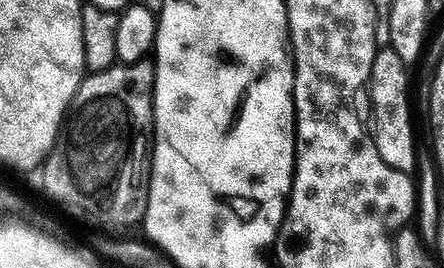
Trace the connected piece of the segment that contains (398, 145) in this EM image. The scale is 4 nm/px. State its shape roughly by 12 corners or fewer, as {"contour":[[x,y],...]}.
{"contour":[[377,49],[366,98],[376,147],[392,168],[417,169],[410,68]]}

